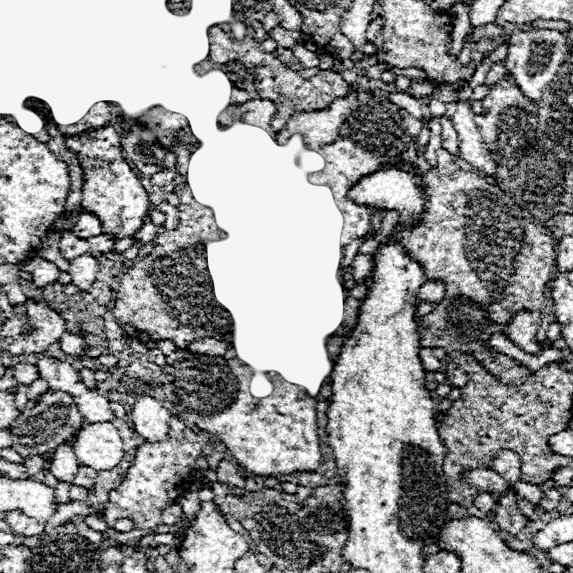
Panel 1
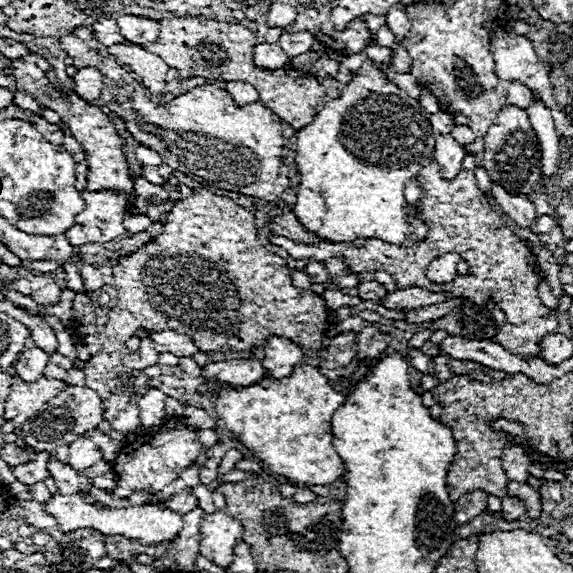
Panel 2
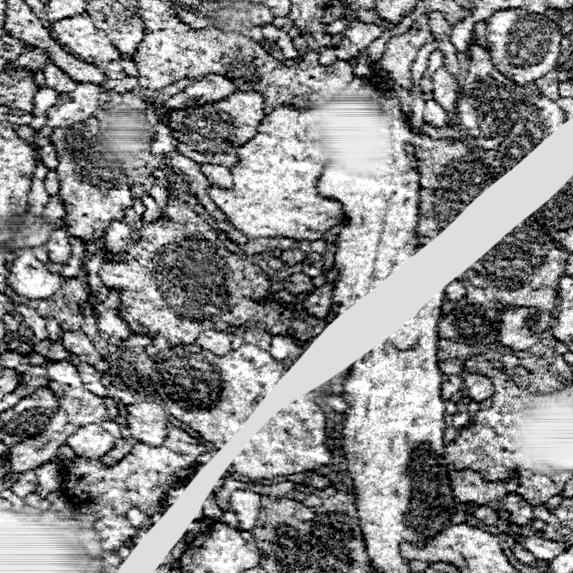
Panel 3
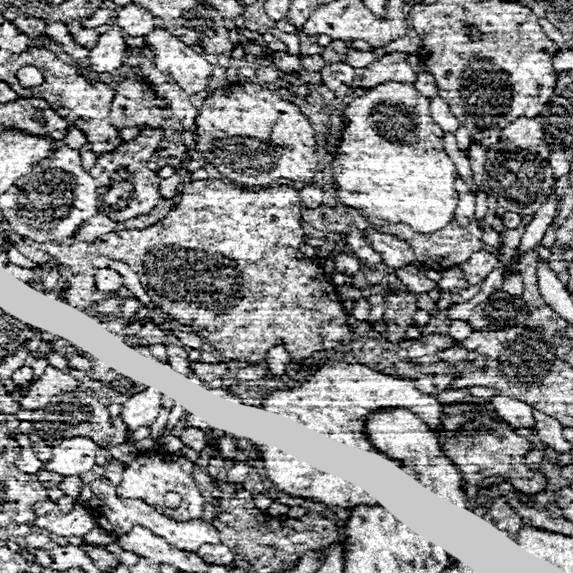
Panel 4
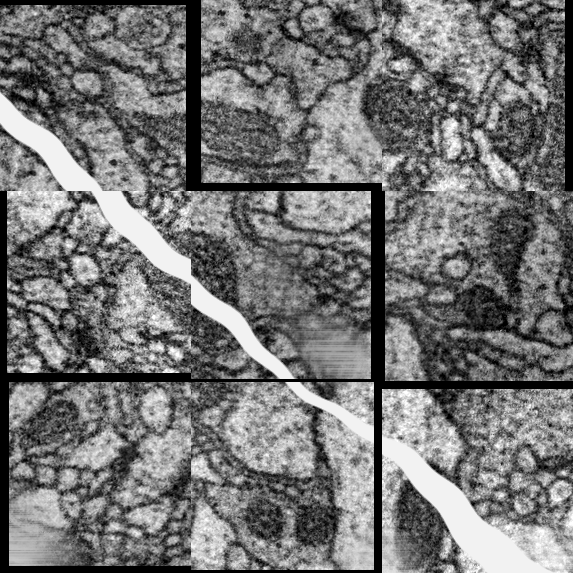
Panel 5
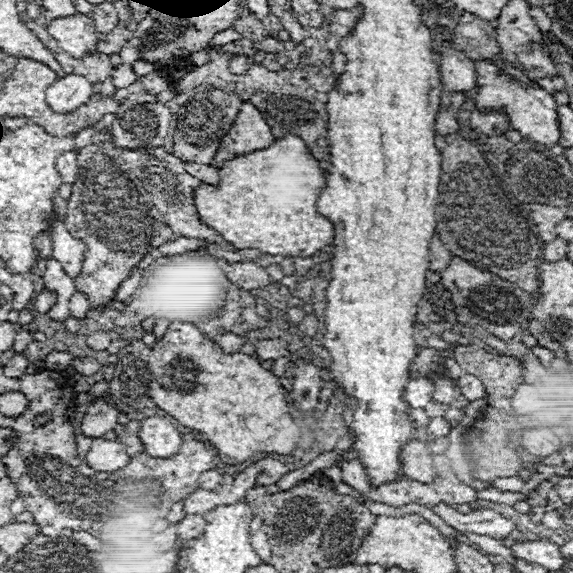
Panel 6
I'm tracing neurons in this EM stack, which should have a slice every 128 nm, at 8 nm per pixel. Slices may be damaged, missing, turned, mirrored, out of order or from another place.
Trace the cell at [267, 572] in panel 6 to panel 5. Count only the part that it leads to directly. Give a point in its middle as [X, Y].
[238, 559]

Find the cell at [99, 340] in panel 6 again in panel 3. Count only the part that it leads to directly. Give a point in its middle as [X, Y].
[109, 321]

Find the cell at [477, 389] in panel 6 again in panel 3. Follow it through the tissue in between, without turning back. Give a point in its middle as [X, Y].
[477, 388]

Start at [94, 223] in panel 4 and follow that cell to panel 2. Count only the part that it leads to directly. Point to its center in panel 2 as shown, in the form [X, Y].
[43, 248]

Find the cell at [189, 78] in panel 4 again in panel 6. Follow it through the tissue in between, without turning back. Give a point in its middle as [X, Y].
[76, 35]

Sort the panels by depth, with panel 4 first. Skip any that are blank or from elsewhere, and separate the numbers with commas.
4, 2, 5, 1, 3, 6

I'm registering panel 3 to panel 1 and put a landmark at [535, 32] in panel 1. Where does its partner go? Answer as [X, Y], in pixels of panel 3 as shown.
[524, 21]

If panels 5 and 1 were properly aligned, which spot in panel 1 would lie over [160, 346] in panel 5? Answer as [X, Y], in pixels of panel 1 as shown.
[158, 350]

